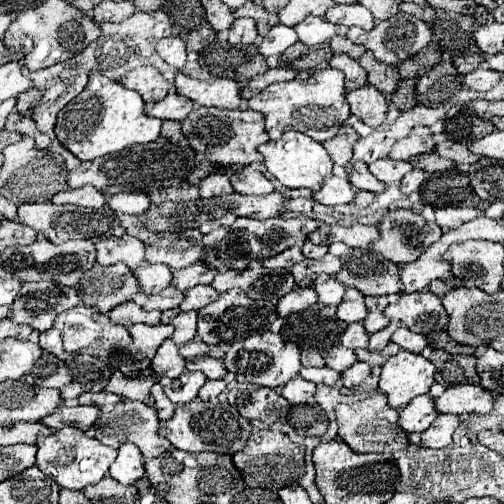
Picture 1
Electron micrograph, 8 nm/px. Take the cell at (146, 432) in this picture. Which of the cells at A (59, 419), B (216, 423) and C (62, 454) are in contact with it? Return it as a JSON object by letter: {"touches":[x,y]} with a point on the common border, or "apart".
{"A":{"touches":[97,422]},"B":{"touches":[164,436]},"C":{"touches":[102,442]}}

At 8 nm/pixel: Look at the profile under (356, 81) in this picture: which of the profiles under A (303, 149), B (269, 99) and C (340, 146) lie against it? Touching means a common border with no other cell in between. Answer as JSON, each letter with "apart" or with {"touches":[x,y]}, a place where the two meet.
{"A":"apart","B":{"touches":[344,76]},"C":"apart"}

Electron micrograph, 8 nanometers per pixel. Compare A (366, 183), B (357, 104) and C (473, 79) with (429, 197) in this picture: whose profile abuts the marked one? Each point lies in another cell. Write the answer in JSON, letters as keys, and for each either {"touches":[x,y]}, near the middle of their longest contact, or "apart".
{"A":"apart","B":"apart","C":"apart"}

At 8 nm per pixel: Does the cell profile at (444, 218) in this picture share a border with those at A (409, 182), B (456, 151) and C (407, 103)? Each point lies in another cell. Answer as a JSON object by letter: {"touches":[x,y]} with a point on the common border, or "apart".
{"A":"apart","B":"apart","C":"apart"}

